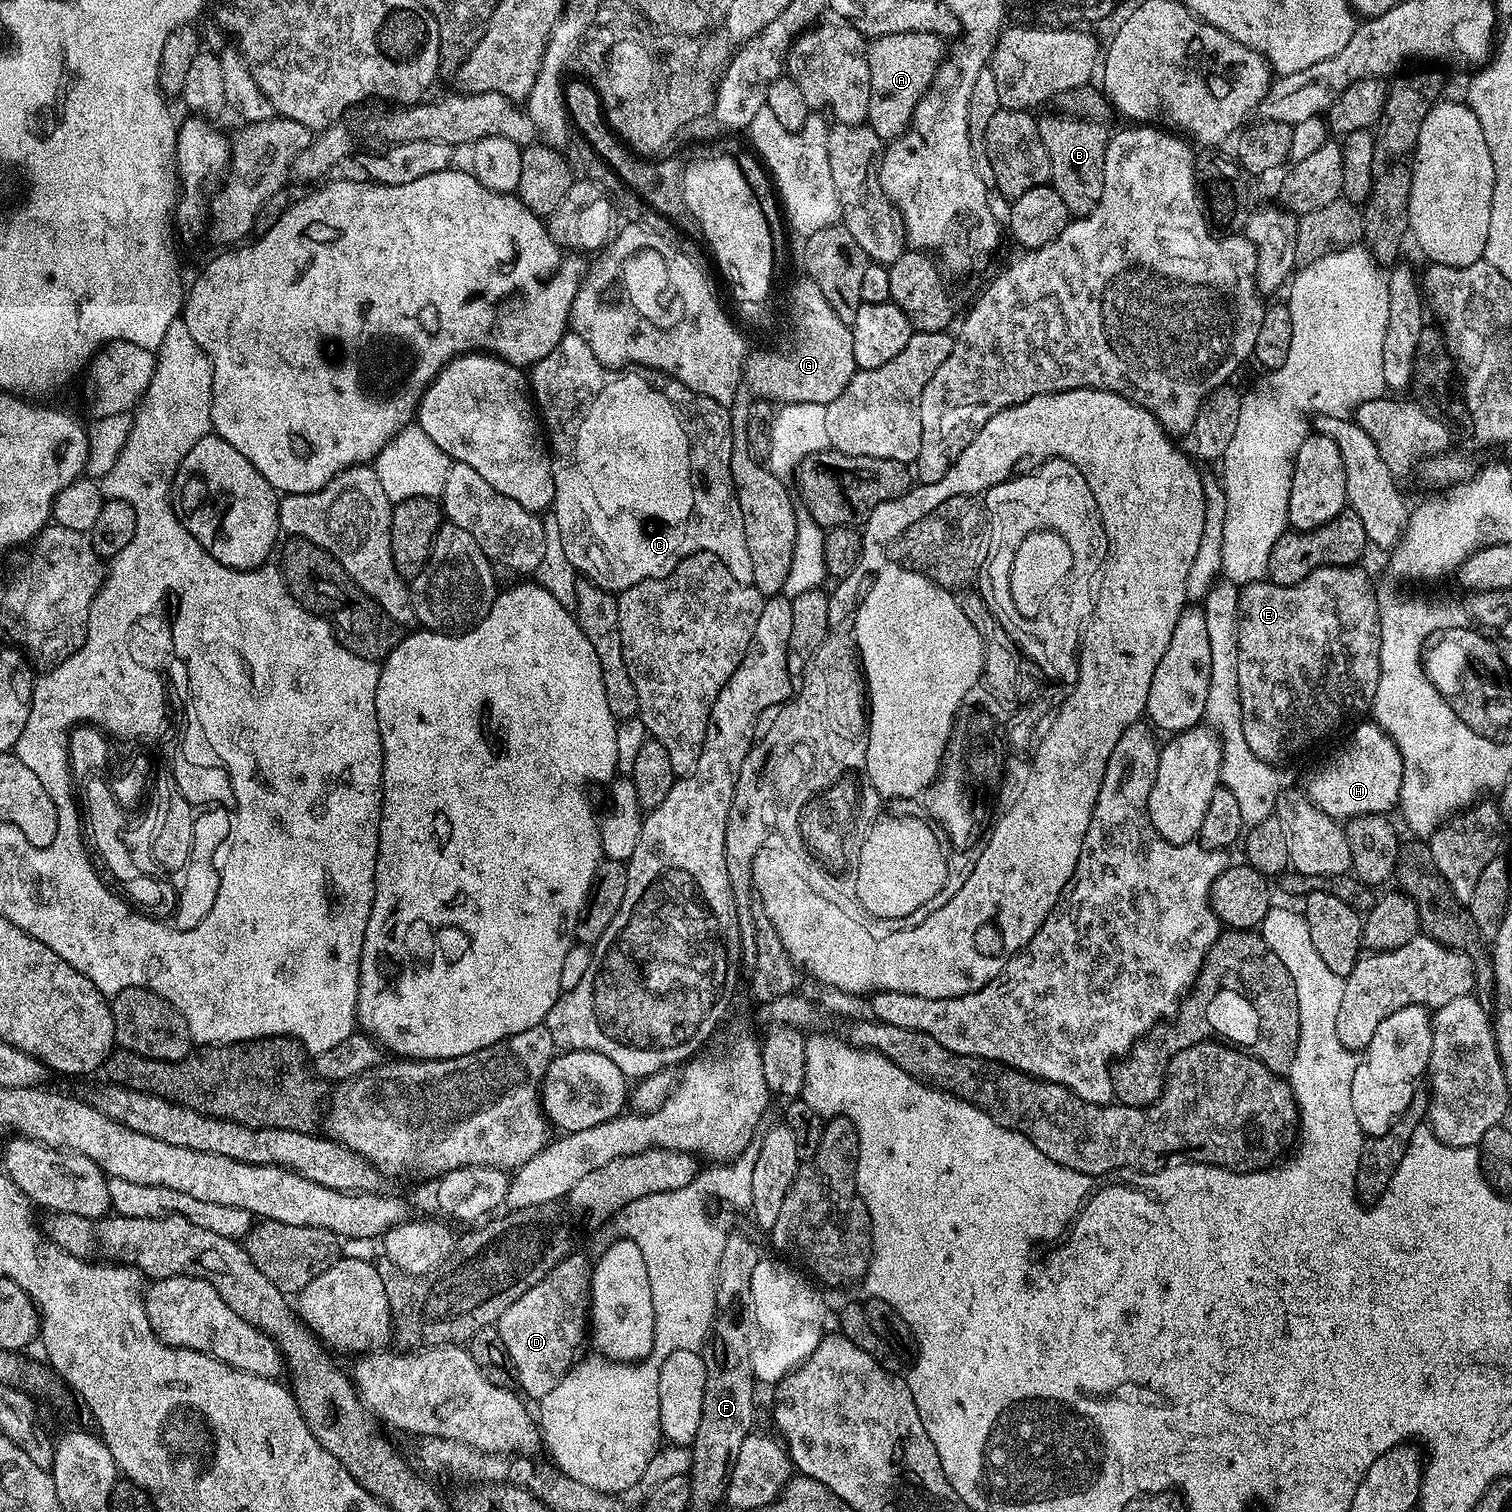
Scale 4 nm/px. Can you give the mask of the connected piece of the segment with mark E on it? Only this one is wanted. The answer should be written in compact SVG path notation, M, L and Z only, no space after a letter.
M1353 566L1350 568L1319 568L1310 573L1306 578L1302 578L1302 582L1298 582L1294 586L1278 586L1269 582L1267 579L1260 580L1256 584L1245 584L1240 588L1240 629L1238 630L1238 694L1242 702L1242 734L1246 734L1246 742L1250 745L1250 750L1254 750L1254 754L1258 754L1258 758L1262 758L1267 764L1280 766L1283 760L1291 758L1295 752L1304 752L1311 744L1316 744L1319 740L1324 740L1327 736L1335 734L1339 728L1355 725L1361 719L1360 716L1369 711L1372 707L1372 699L1378 690L1378 678L1380 677L1380 610L1381 601L1376 601L1376 592L1372 589L1372 580L1363 572L1363 567Z

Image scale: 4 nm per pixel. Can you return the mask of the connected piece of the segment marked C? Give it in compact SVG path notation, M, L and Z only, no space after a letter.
M569 331L542 358L530 368L530 388L534 393L534 403L542 417L547 439L550 441L552 457L552 477L554 478L554 513L558 520L562 536L563 549L570 558L575 573L589 580L606 592L619 594L630 586L643 580L653 580L659 576L668 576L687 556L695 552L714 554L738 578L738 582L752 584L754 566L750 563L750 549L746 546L746 530L742 526L742 506L738 506L738 498L734 490L734 482L730 474L730 454L732 453L732 417L729 409L723 404L714 402L702 394L687 388L666 372L658 372L655 368L608 368L598 358L594 358L594 350L590 350L587 342L577 332Z

